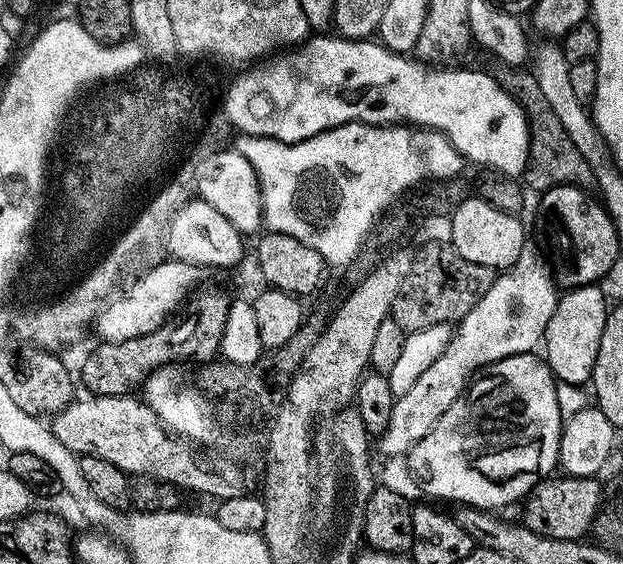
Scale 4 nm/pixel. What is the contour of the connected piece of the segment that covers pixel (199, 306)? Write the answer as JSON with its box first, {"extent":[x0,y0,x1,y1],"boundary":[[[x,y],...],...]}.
{"extent":[82,290,228,396],"boundary":[[[218,290],[202,292],[194,304],[194,313],[183,324],[167,322],[140,337],[99,343],[99,348],[92,349],[82,364],[85,391],[96,396],[124,396],[133,393],[155,368],[165,368],[178,362],[174,360],[195,356],[198,362],[209,361],[219,351],[228,310],[226,304],[222,304],[222,295]]]}

